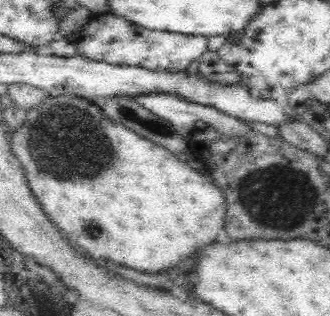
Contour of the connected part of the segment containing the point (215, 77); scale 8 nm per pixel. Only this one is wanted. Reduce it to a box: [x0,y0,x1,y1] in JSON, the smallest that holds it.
[197,50,264,98]

